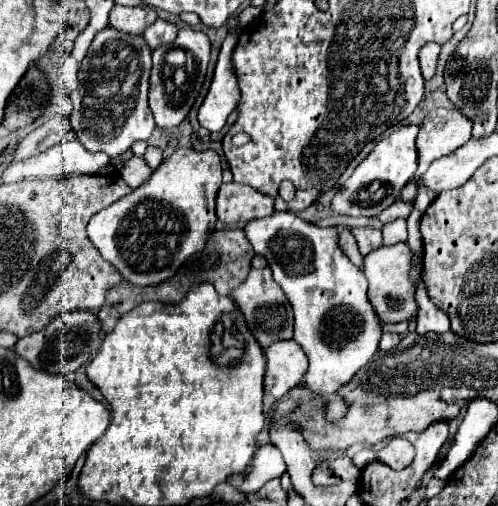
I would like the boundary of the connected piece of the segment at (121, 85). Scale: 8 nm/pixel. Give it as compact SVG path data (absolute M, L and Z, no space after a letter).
M107 25L93 37L79 69L79 87L71 93L71 125L87 151L105 151L109 157L117 157L135 141L151 137L155 121L147 103L149 71L151 49L143 35L125 35Z

